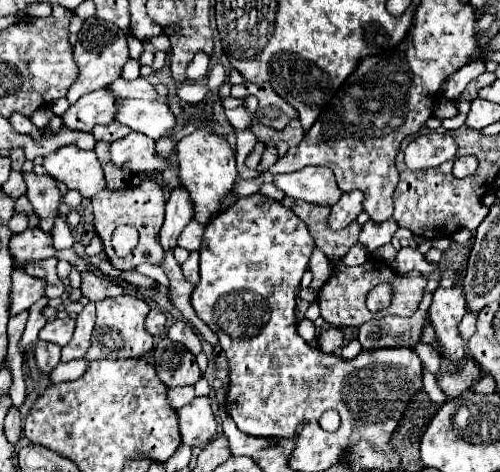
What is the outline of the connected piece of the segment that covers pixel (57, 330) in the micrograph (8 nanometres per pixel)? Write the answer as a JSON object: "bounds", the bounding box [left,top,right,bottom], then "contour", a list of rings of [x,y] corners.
{"bounds":[40,318,76,346],"contour":[[[70,318],[46,322],[46,326],[40,330],[40,340],[48,340],[48,342],[54,342],[58,346],[64,346],[72,338],[74,328],[76,328],[76,324]]]}

